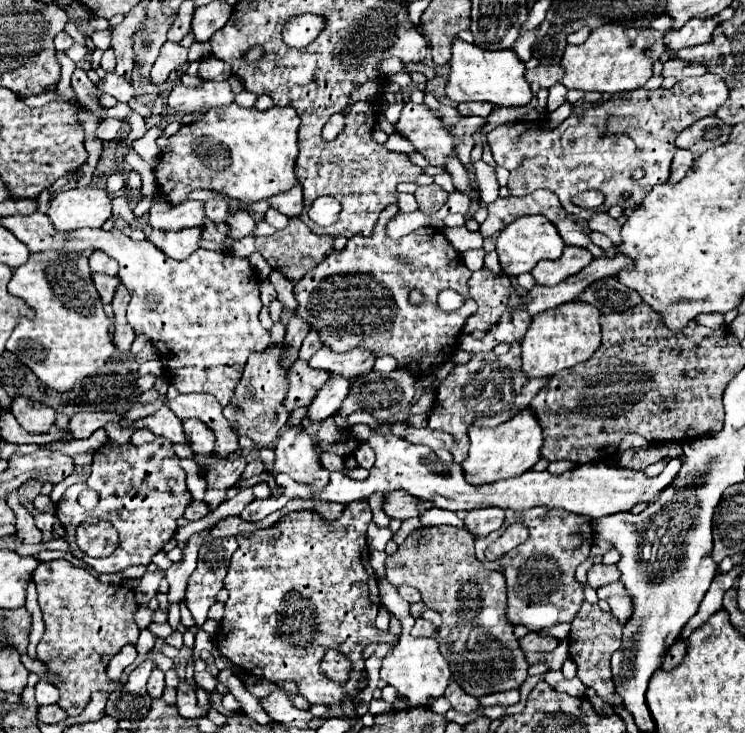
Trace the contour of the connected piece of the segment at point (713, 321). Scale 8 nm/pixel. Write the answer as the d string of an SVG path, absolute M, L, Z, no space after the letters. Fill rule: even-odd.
M709 313L709 315L699 315L695 319L699 325L705 325L705 327L711 327L711 329L721 329L725 323L723 323L723 315L719 313Z

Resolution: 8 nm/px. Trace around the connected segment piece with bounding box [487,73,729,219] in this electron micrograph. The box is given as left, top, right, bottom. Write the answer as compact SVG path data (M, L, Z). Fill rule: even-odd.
M707 73L701 77L689 77L689 79L677 81L677 85L673 85L669 91L667 89L655 89L655 91L635 89L621 97L611 97L611 99L603 101L603 105L599 105L601 109L597 107L597 109L589 109L589 113L573 113L555 131L541 129L541 125L537 121L521 121L515 125L497 127L495 131L491 131L487 135L487 139L489 139L489 147L491 147L495 163L509 171L507 187L509 187L511 195L525 197L537 189L549 189L559 197L559 201L567 213L571 213L579 219L587 219L593 213L605 213L613 205L635 207L643 201L643 197L657 183L667 183L669 173L671 173L671 159L677 149L675 137L683 129L693 125L695 121L699 121L707 115L715 115L715 111L727 101L727 97L729 97L729 89L727 89L725 81L713 73ZM571 127L575 127L575 133L567 133ZM637 167L645 169L645 177L641 181L631 179L631 171ZM587 189L599 189L605 193L607 199L599 209L587 211L587 209L575 207L571 203L573 195L577 195L579 191L587 191ZM625 191L631 193L631 199L627 199L627 201L621 199L621 195Z

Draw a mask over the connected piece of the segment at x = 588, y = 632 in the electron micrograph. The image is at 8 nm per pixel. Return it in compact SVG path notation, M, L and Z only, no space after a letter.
M583 603L575 621L571 623L571 635L569 635L569 655L577 665L577 677L587 685L593 687L597 691L597 695L601 699L605 699L607 703L621 707L621 699L615 693L615 685L613 685L613 677L611 677L611 667L609 661L613 651L621 645L621 625L619 621L611 615L599 609L599 605L591 605L591 603Z

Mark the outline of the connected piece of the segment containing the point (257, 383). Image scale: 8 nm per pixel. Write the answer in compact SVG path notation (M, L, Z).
M267 347L261 353L253 353L245 365L243 377L237 383L233 401L223 409L225 419L237 431L237 435L245 435L255 441L257 447L275 447L281 429L287 425L289 413L283 407L283 399L287 393L287 369L281 367L283 347Z

